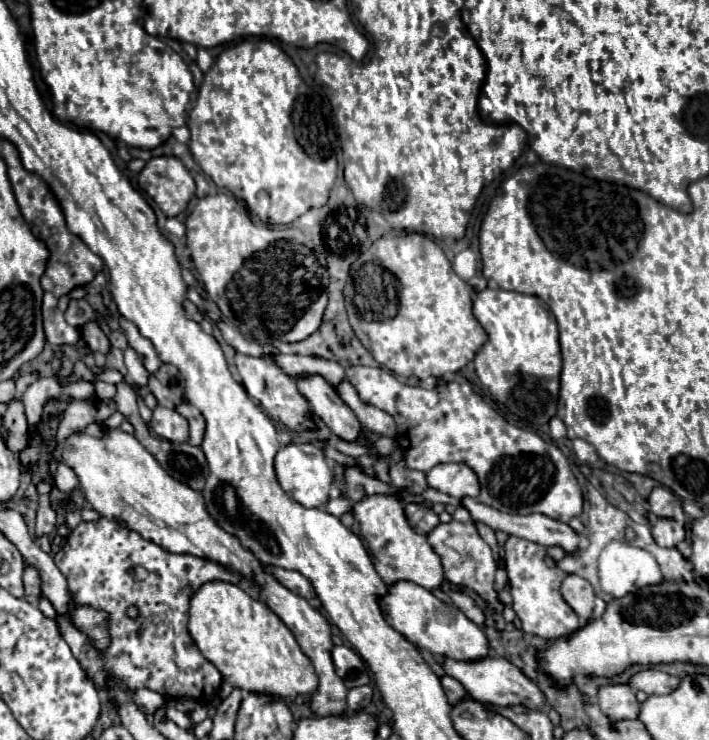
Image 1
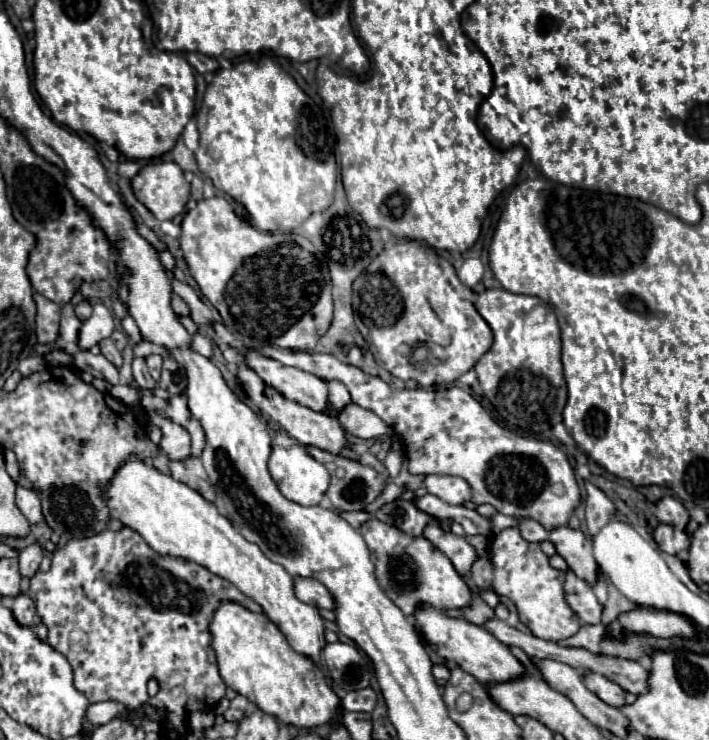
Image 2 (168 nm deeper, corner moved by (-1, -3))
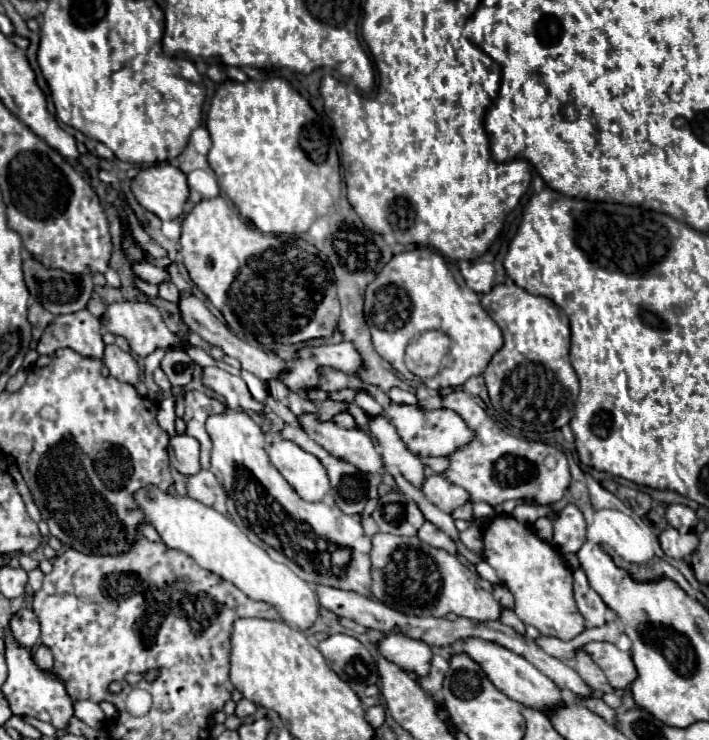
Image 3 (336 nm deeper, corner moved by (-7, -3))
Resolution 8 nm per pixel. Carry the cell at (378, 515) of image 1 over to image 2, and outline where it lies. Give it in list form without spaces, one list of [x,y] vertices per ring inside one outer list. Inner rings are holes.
[[[368,520],[360,528],[360,534],[372,552],[374,564],[378,566],[376,580],[380,588],[406,616],[412,616],[420,604],[434,606],[436,610],[460,610],[470,606],[470,588],[466,586],[464,578],[454,570],[452,562],[426,538],[406,536],[400,530],[394,530],[394,526],[386,526],[378,520]]]

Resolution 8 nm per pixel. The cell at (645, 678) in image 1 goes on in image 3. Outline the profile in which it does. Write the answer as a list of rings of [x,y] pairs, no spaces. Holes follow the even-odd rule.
[[[590,642],[590,644],[582,646],[580,650],[590,654],[590,658],[602,668],[602,672],[606,674],[612,688],[624,690],[636,680],[636,666],[634,666],[630,654],[620,652],[614,644]]]

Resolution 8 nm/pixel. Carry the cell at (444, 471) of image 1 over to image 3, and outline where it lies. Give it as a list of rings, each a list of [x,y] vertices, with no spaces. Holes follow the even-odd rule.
[[[434,474],[434,476],[426,478],[424,486],[422,486],[422,492],[426,494],[426,498],[434,506],[438,506],[440,510],[444,510],[448,514],[454,508],[470,502],[470,494],[462,486],[456,486],[456,484],[448,482],[442,474]]]

